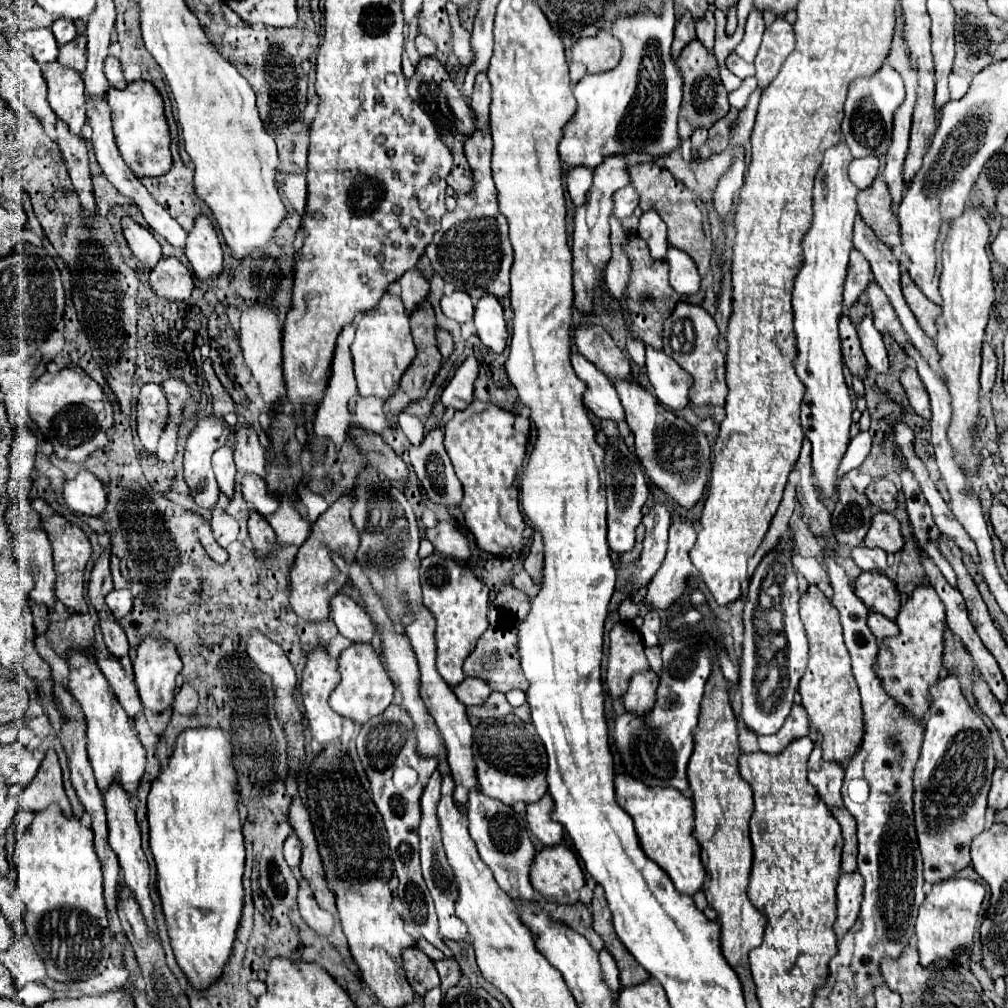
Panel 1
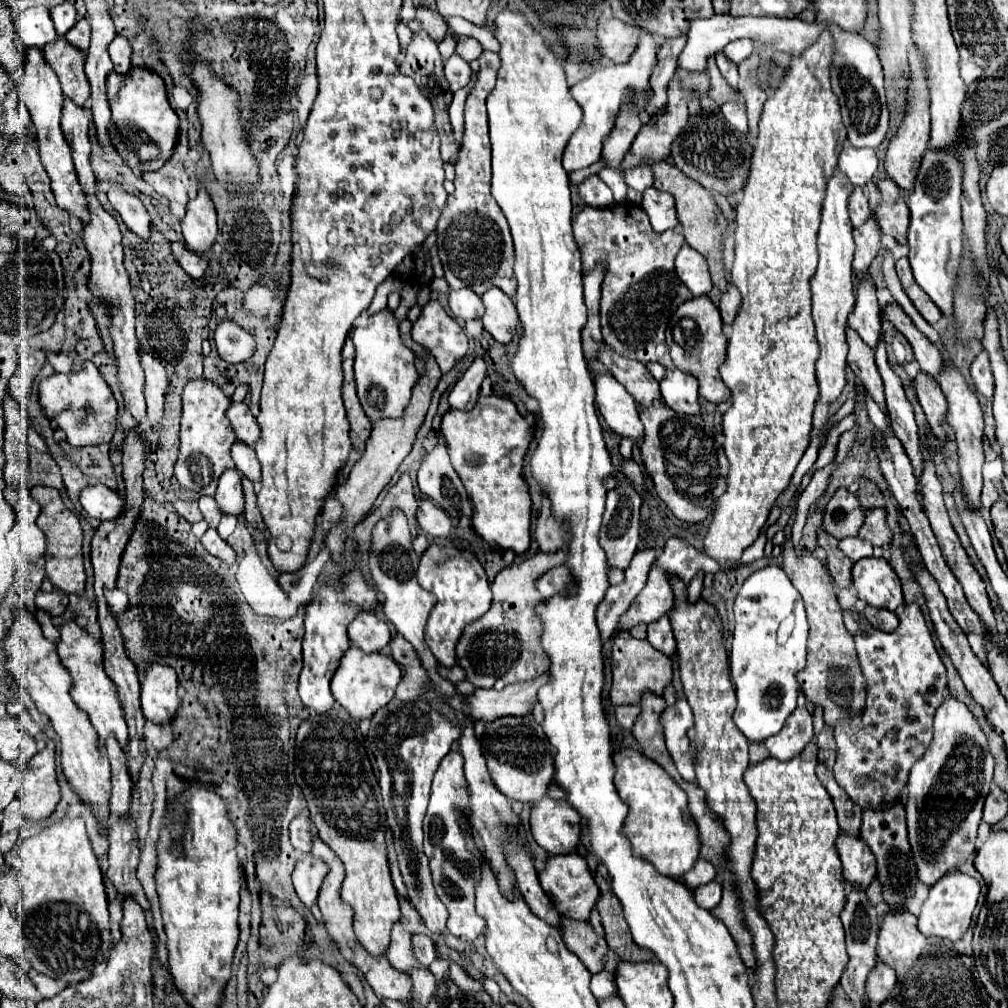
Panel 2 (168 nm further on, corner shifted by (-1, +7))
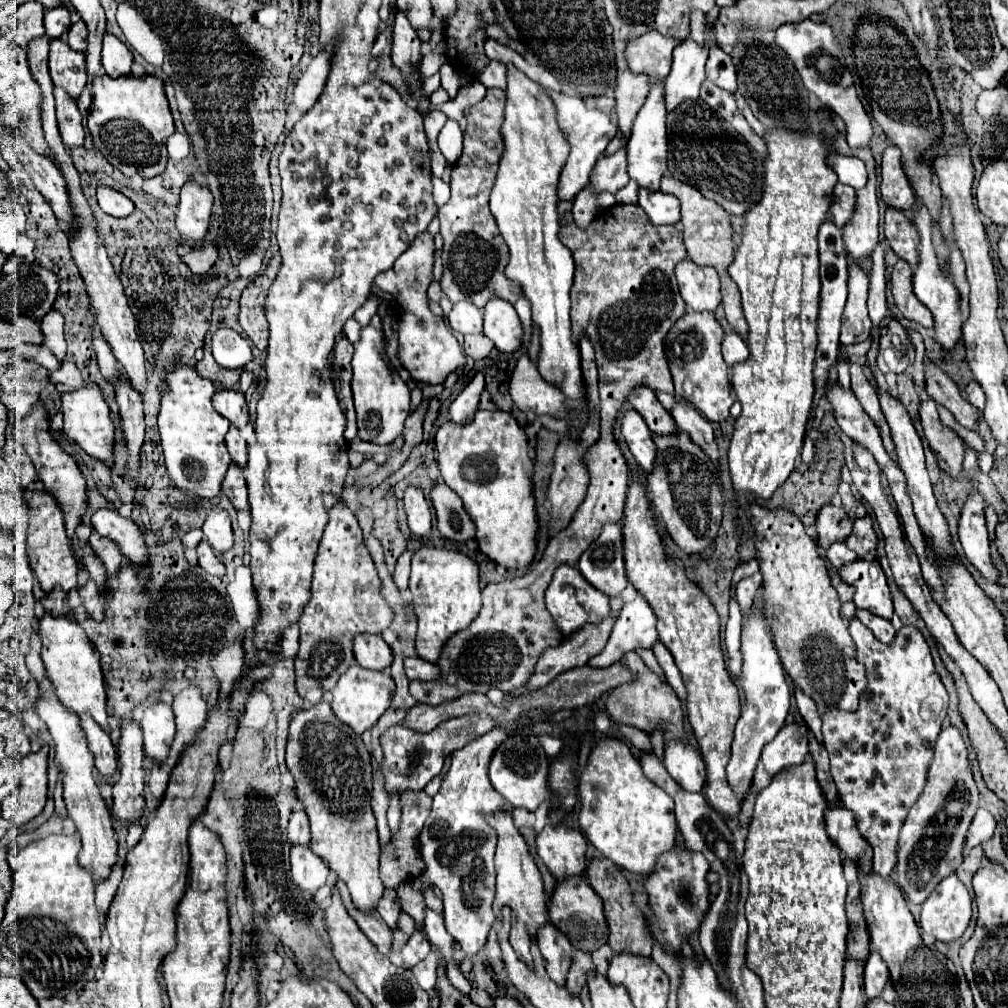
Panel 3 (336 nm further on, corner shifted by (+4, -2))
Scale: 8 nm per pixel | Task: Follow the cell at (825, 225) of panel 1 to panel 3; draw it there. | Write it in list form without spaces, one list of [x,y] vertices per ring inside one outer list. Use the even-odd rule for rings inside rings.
[[[826,220],[820,224],[818,248],[820,248],[822,290],[820,290],[820,312],[818,312],[818,324],[816,324],[816,332],[818,332],[816,368],[828,370],[838,360],[838,350],[840,350],[838,336],[840,336],[840,322],[842,322],[842,312],[846,304],[846,280],[848,280],[848,260],[846,260],[844,240],[842,240],[842,230],[832,220]]]

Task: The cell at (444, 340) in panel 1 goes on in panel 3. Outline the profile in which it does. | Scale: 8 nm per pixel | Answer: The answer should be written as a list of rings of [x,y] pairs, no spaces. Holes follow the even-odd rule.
[[[428,232],[418,236],[414,244],[396,260],[396,264],[388,270],[376,276],[374,284],[382,290],[394,296],[398,304],[398,334],[400,334],[400,346],[398,356],[404,368],[412,374],[412,380],[422,384],[444,384],[446,376],[454,372],[458,366],[466,364],[466,356],[460,350],[460,344],[456,336],[452,334],[450,326],[442,316],[436,316],[428,308],[428,296],[426,288],[432,280],[432,264],[434,264],[434,240]]]

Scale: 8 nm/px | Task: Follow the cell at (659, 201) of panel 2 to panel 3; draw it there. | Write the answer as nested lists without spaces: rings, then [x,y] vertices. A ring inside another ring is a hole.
[[[640,190],[638,192],[638,206],[646,212],[648,220],[654,226],[662,224],[678,224],[680,220],[680,204],[678,198],[662,192],[650,192],[650,190]]]

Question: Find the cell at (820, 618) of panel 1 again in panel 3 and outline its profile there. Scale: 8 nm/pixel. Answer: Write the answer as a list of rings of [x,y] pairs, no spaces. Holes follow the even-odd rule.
[[[752,506],[748,514],[756,530],[756,552],[764,574],[762,600],[774,600],[782,608],[782,616],[774,624],[774,636],[786,674],[796,688],[816,702],[820,714],[832,708],[854,712],[858,696],[866,686],[866,674],[856,660],[856,646],[840,616],[840,600],[830,584],[818,546],[792,512]]]

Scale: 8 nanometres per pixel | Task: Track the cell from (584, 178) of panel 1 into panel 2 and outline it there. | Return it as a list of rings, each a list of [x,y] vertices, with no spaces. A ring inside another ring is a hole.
[[[597,175],[585,179],[585,183],[579,185],[579,195],[591,207],[609,207],[613,203],[611,189]]]

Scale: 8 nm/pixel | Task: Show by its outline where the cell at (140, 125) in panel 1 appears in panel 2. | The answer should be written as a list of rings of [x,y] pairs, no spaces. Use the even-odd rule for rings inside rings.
[[[117,35],[109,43],[109,55],[115,65],[115,71],[107,75],[107,97],[111,107],[111,143],[119,151],[125,165],[129,165],[131,169],[157,171],[173,155],[179,131],[179,117],[167,101],[165,83],[155,71],[141,67],[131,69],[131,45],[123,35]]]

